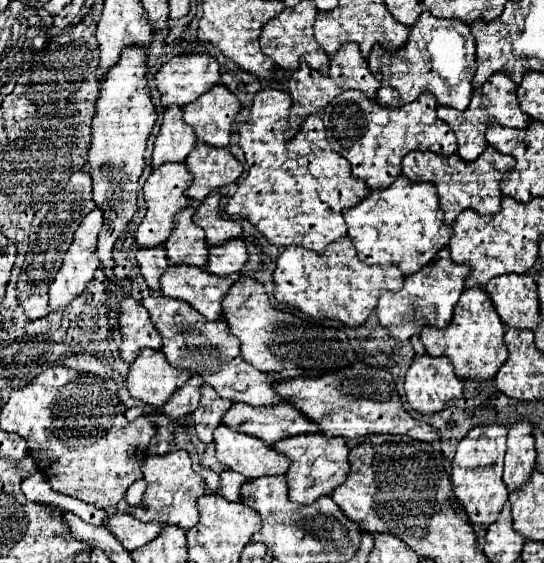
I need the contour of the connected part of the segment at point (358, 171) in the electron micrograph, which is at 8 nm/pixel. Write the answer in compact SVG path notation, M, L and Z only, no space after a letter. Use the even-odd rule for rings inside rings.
M345 91L339 97L335 97L325 109L323 109L323 121L325 121L325 131L331 143L331 149L343 155L349 165L351 165L351 175L357 179L363 179L369 189L387 189L395 177L401 175L401 161L409 151L433 151L437 155L453 155L457 151L457 141L455 133L439 121L437 117L437 101L429 93L421 93L417 101L411 101L403 107L397 109L387 109L381 107L377 101L367 99L361 91Z

